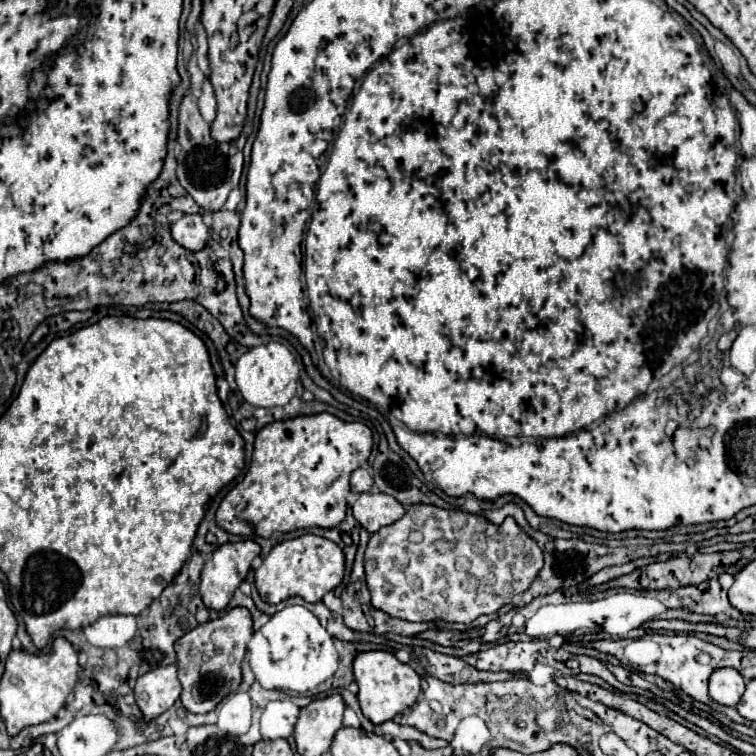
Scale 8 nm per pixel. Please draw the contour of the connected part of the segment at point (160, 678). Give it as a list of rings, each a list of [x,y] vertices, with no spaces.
[[[168,665],[168,667],[156,667],[146,675],[138,677],[134,695],[146,719],[158,717],[166,709],[170,709],[174,701],[180,697],[182,687],[176,673],[178,673],[176,665]]]

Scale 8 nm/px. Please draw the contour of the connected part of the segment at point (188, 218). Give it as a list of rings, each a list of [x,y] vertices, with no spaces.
[[[184,215],[172,223],[172,239],[190,251],[200,251],[208,245],[210,227],[200,215]]]

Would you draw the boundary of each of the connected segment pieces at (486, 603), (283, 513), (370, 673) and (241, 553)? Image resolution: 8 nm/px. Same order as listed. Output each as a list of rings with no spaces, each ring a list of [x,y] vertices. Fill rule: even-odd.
[[[412,505],[406,509],[402,519],[372,533],[364,555],[364,567],[370,595],[374,595],[374,607],[408,621],[444,619],[470,623],[480,615],[496,613],[502,605],[510,603],[514,595],[524,593],[542,569],[542,549],[516,525],[512,517],[504,519],[502,525],[488,521],[486,529],[476,529],[478,523],[480,517],[462,511],[448,511],[436,505]],[[412,531],[420,531],[424,535],[420,543],[410,541]]]
[[[316,413],[316,415],[298,415],[298,417],[292,417],[292,419],[284,419],[284,421],[274,421],[266,427],[262,427],[258,433],[256,433],[256,443],[254,443],[254,455],[252,455],[252,463],[250,463],[250,469],[248,473],[244,475],[244,479],[234,485],[226,497],[222,499],[222,503],[218,505],[218,511],[216,511],[216,523],[228,531],[228,533],[234,533],[234,535],[242,535],[242,537],[252,537],[252,535],[260,535],[260,537],[270,537],[272,533],[290,533],[290,531],[296,531],[296,529],[308,529],[308,527],[336,527],[344,517],[346,517],[346,509],[348,509],[348,493],[350,493],[350,475],[354,469],[362,467],[368,457],[370,457],[370,451],[372,451],[372,431],[368,425],[364,423],[346,423],[342,419],[338,419],[336,415],[332,413]]]
[[[362,651],[354,659],[354,679],[360,687],[358,701],[364,717],[374,725],[392,719],[404,709],[412,707],[420,695],[420,675],[406,663],[400,663],[392,651]]]
[[[252,539],[236,541],[236,543],[224,543],[224,547],[218,547],[212,553],[212,557],[204,563],[204,569],[202,569],[202,575],[200,575],[200,597],[202,597],[204,605],[208,609],[222,611],[228,605],[228,601],[232,599],[240,581],[246,579],[252,561],[258,555],[260,555],[260,545]]]

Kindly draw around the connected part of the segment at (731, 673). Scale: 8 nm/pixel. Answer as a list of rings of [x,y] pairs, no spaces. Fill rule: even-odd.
[[[732,667],[716,669],[710,675],[710,697],[720,705],[736,707],[744,693],[744,685],[746,685],[744,677],[736,669]]]

